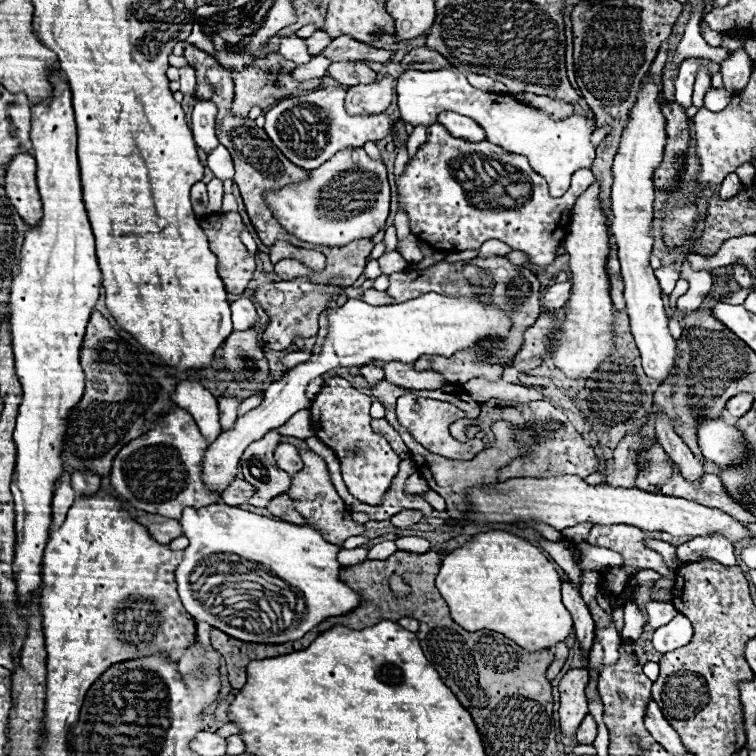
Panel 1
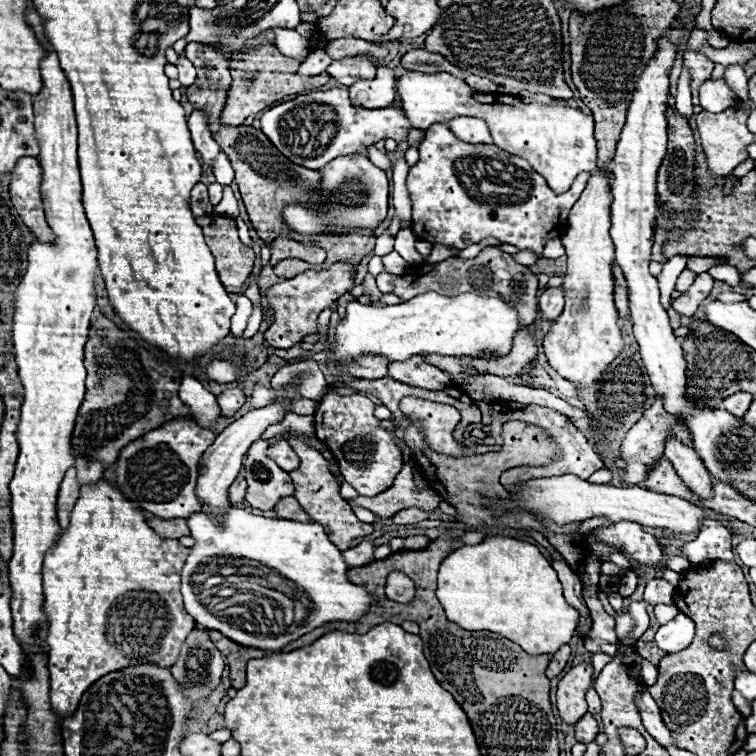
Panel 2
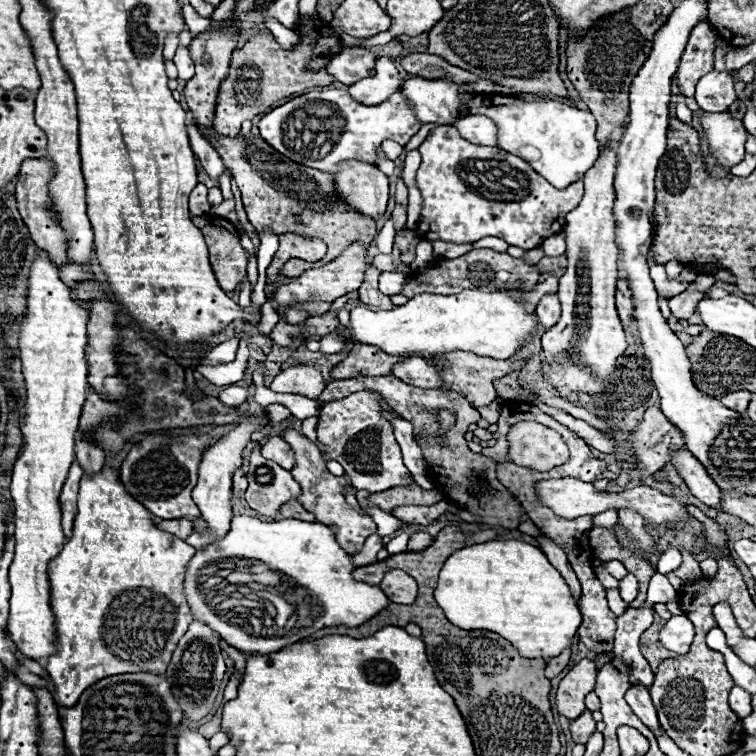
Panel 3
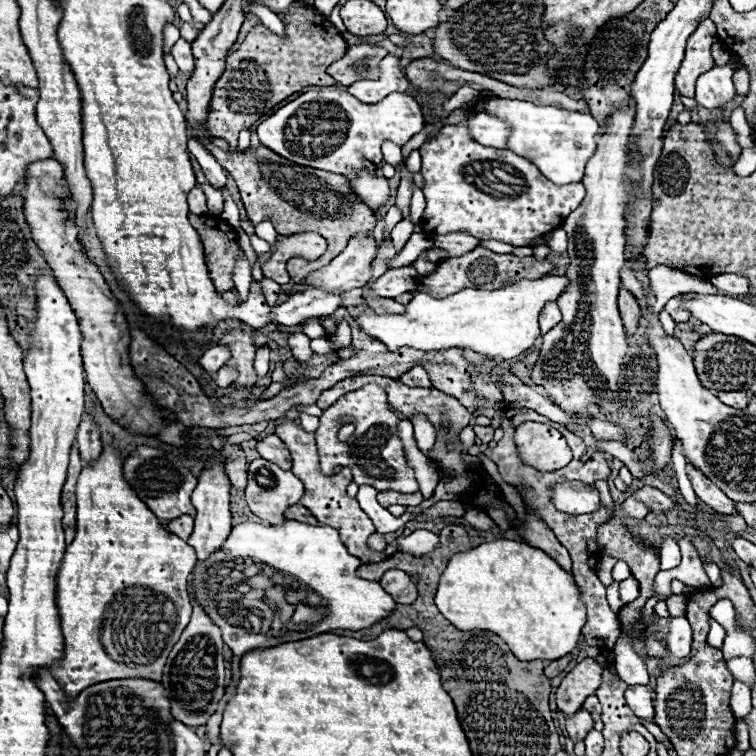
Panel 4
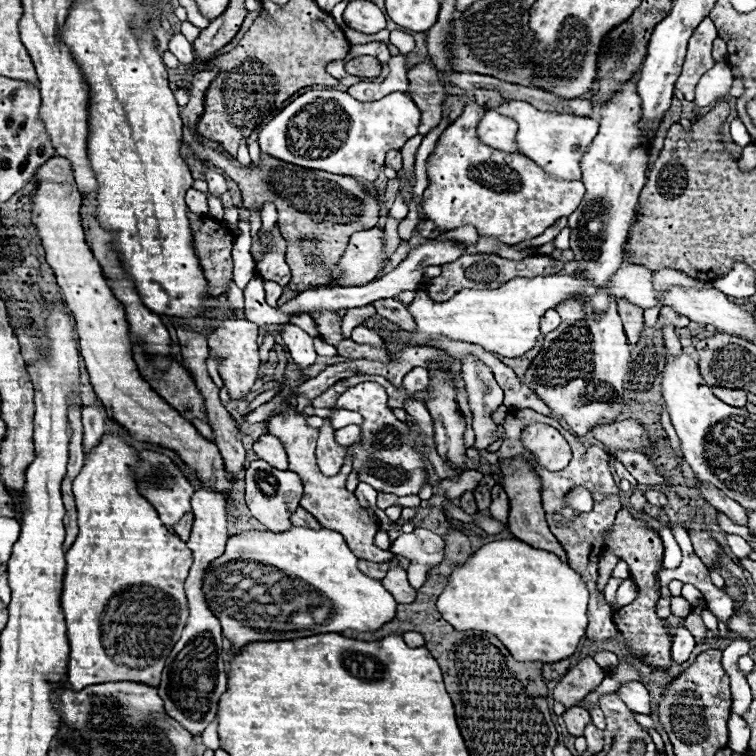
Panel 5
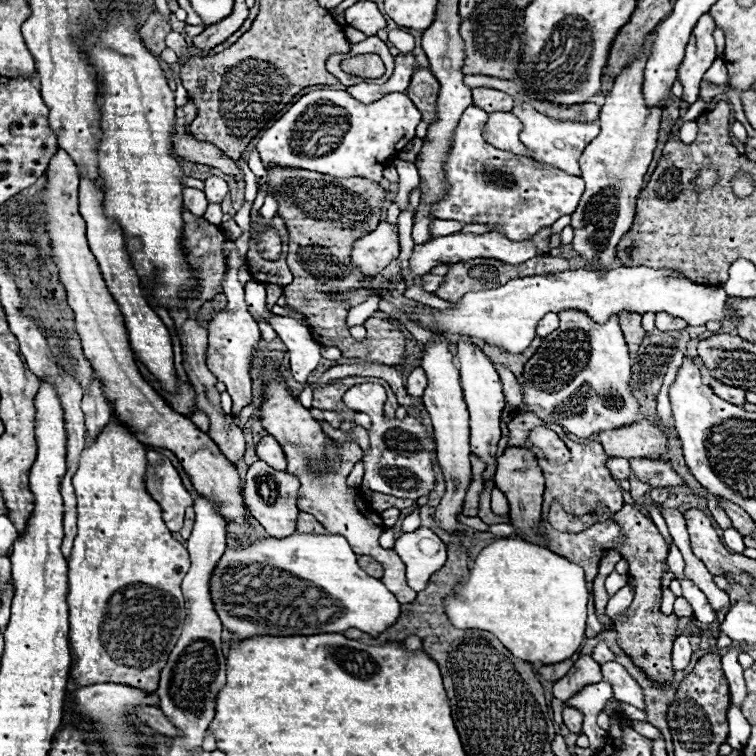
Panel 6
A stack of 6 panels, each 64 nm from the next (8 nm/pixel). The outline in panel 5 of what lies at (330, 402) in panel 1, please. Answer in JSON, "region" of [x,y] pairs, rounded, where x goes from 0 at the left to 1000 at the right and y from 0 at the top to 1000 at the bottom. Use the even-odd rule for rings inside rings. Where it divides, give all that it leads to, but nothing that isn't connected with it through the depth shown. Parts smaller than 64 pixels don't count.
{"region":[[[481,505],[460,513],[444,534],[444,542],[471,542],[481,550],[479,587],[466,587],[468,619],[476,627],[476,638],[489,640],[497,651],[513,651],[524,656],[553,656],[563,638],[563,603],[558,598],[558,574],[542,561],[529,558],[512,538],[512,520],[497,505]],[[429,556],[429,563],[423,566],[423,579],[421,579],[421,616],[431,630],[442,630],[450,624],[452,611],[455,611],[455,598],[458,593],[447,590],[442,585],[442,566],[437,563],[434,556]]]}

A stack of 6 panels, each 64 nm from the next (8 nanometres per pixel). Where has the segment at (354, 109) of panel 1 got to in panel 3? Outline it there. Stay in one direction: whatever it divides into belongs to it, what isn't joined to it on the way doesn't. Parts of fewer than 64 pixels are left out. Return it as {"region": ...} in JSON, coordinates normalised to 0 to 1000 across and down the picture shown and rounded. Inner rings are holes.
{"region":[[[513,74],[500,77],[497,82],[497,101],[492,103],[479,103],[474,108],[468,108],[460,119],[463,127],[468,132],[474,132],[476,138],[492,140],[492,138],[503,138],[508,135],[516,124],[526,122],[534,114],[534,106],[529,103],[529,95],[524,93],[521,82]]]}

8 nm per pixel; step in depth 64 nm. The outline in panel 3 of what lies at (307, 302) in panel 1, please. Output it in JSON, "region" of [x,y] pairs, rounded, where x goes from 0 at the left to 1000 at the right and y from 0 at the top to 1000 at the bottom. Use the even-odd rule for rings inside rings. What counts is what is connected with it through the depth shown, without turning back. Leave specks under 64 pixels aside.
{"region":[[[466,320],[442,347],[426,352],[426,354],[413,354],[413,357],[405,357],[399,365],[394,368],[386,368],[381,376],[373,376],[368,378],[368,384],[362,386],[362,397],[368,402],[368,407],[376,407],[376,405],[386,405],[392,399],[402,399],[413,392],[421,392],[423,397],[431,397],[431,399],[439,399],[466,384],[474,384],[476,376],[481,373],[481,365],[484,365],[484,336],[487,336],[487,328],[479,325],[476,320]],[[370,423],[370,426],[365,429],[365,434],[360,437],[357,447],[360,447],[360,452],[365,452],[365,455],[370,455],[370,458],[381,458],[381,455],[386,455],[389,447],[397,447],[402,437],[405,437],[405,429],[392,429],[392,431],[386,431],[386,429],[378,429],[378,426]]]}

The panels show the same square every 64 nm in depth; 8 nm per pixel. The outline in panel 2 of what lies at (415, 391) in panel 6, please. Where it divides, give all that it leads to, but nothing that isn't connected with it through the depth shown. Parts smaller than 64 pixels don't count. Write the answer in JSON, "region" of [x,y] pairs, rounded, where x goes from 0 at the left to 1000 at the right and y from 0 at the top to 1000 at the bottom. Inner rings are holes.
{"region":[[[545,471],[545,476],[534,476],[529,481],[519,479],[513,484],[513,497],[521,503],[566,516],[582,516],[595,511],[595,500],[590,492],[579,489],[577,484],[558,476],[558,471]]]}

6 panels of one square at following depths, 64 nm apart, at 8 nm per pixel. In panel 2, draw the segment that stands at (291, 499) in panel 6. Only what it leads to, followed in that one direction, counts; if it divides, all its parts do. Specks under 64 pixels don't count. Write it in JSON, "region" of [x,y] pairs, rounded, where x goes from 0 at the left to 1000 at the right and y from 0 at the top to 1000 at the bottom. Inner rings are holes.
{"region":[[[357,582],[336,585],[323,611],[323,632],[328,635],[325,661],[341,675],[360,675],[365,669],[365,661],[376,656],[389,656],[392,651],[381,624],[376,624],[362,608],[352,603],[352,593],[357,587]]]}

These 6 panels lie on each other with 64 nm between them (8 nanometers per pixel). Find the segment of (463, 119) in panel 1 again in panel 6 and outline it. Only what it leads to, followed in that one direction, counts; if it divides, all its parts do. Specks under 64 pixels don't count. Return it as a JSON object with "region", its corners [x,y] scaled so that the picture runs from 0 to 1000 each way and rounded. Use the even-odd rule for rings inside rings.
{"region":[[[651,148],[640,169],[640,183],[661,198],[672,198],[704,209],[704,201],[698,201],[698,196],[688,190],[685,177],[690,175],[690,169],[693,169],[690,161],[677,148]]]}

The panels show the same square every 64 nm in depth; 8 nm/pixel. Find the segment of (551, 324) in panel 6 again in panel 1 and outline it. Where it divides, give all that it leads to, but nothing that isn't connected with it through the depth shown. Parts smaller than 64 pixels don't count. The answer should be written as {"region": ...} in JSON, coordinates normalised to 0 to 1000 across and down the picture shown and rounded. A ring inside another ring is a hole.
{"region":[[[754,373],[733,376],[733,378],[722,381],[720,394],[717,394],[717,405],[722,407],[722,413],[738,413],[746,407],[751,392],[754,392]]]}

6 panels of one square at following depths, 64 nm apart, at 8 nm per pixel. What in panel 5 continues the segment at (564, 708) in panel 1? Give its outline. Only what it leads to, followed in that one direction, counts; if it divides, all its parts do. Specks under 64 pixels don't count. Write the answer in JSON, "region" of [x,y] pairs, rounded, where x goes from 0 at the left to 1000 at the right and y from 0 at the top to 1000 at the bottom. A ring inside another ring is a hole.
{"region":[[[775,868],[759,884],[754,884],[751,892],[735,905],[735,910],[730,913],[733,926],[743,929],[749,937],[757,937],[780,913],[786,913],[796,899],[799,899],[796,884],[780,868]]]}

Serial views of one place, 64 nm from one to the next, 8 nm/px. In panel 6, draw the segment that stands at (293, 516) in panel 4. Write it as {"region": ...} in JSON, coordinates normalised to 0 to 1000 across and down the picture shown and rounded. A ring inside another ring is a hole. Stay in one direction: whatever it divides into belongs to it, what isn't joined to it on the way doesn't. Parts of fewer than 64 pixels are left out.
{"region":[[[397,677],[397,685],[394,685],[394,701],[397,704],[413,704],[413,706],[429,706],[429,696],[415,688],[415,683],[405,680],[405,677]]]}

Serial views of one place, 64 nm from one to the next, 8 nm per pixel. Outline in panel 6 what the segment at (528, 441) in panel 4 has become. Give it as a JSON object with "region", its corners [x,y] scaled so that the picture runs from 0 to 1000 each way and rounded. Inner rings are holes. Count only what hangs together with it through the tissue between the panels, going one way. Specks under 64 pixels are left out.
{"region":[[[706,566],[701,574],[701,585],[714,593],[720,598],[720,603],[730,611],[730,614],[746,614],[754,608],[754,598],[749,593],[749,587],[738,579],[735,571],[722,569],[722,566]]]}

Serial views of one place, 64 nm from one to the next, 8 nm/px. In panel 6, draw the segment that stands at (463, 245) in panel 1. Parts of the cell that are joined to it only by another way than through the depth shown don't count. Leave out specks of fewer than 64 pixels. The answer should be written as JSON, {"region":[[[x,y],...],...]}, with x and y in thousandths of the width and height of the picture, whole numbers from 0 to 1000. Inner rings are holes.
{"region":[[[619,140],[614,153],[608,156],[601,177],[601,190],[590,214],[590,235],[598,243],[598,249],[585,270],[579,267],[571,272],[571,283],[579,291],[606,291],[614,296],[656,296],[651,304],[669,310],[675,317],[696,317],[714,307],[714,302],[730,299],[741,286],[757,283],[772,254],[772,238],[767,233],[751,233],[749,228],[730,222],[730,217],[714,217],[704,209],[683,206],[677,201],[653,196],[638,180],[643,161],[646,148],[630,140]]]}

